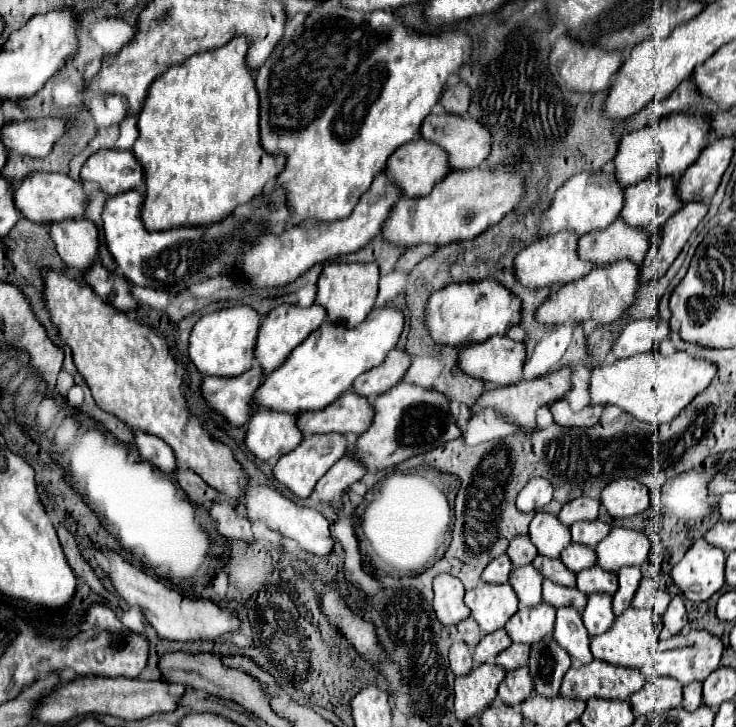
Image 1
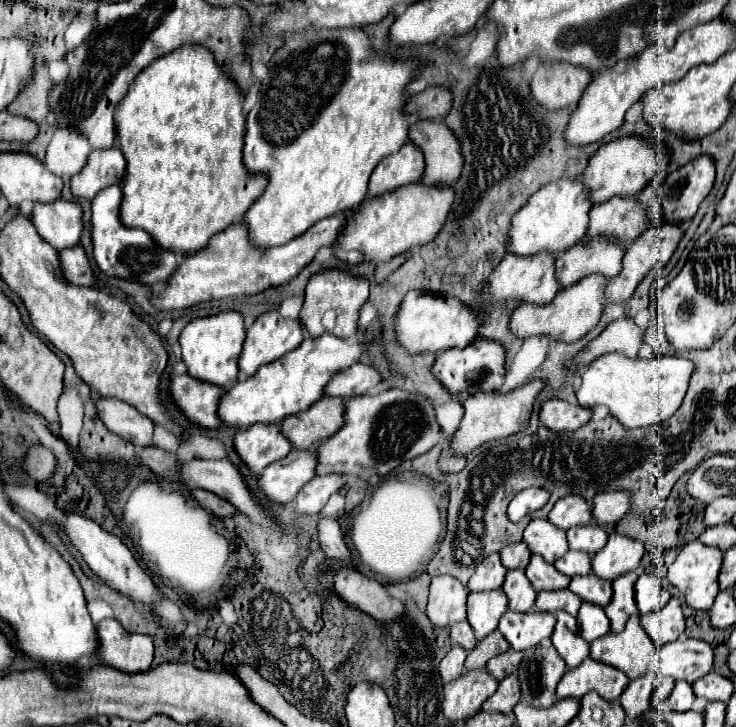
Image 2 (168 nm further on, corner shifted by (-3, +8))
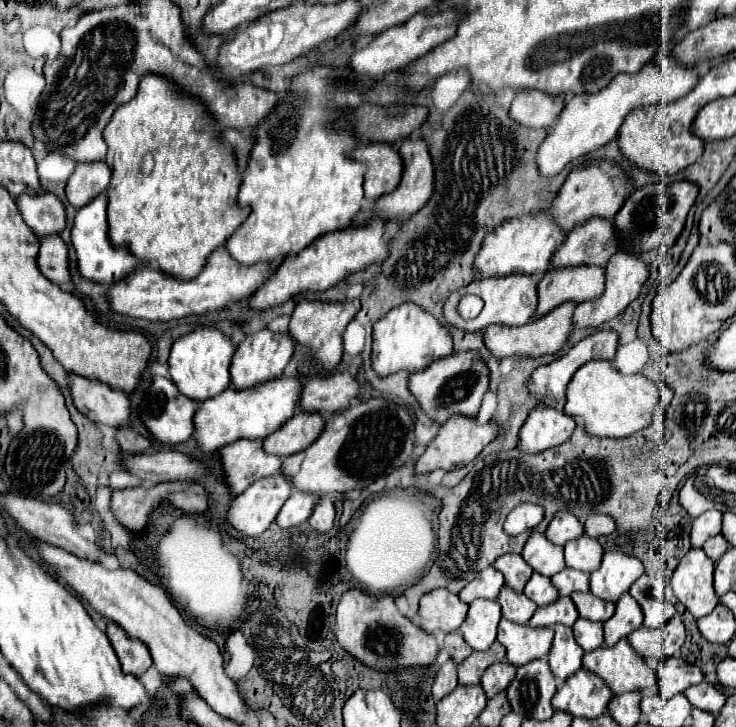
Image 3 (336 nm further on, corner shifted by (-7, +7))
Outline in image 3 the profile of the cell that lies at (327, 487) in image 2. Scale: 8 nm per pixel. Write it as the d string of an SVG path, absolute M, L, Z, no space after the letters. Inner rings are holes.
M292 490L292 494L284 502L284 506L280 508L280 514L276 516L276 524L280 528L290 528L290 526L298 526L298 524L306 522L316 506L316 500L318 500L318 496L314 496L314 494Z

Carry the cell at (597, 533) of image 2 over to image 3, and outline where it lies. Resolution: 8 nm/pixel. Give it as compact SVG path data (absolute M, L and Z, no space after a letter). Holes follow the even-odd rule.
M582 534L578 540L572 540L564 546L564 560L568 568L574 570L582 570L586 574L592 574L602 560L604 548L600 546L598 540L588 538L586 534Z

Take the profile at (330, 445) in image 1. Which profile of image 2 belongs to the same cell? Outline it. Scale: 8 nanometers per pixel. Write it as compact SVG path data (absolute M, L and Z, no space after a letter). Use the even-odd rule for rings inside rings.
M318 447L292 449L280 461L268 465L260 477L260 489L274 503L290 503L296 493L316 475Z

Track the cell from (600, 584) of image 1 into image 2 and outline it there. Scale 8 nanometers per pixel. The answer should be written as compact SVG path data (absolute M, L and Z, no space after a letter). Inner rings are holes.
M590 573L588 577L572 577L572 583L568 589L572 589L584 601L590 601L602 607L606 607L612 599L612 581L600 581L600 577L594 577L594 573Z

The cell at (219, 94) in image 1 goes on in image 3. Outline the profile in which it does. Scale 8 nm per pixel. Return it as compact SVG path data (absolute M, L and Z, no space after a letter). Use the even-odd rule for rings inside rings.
M146 74L140 82L136 98L118 106L108 126L104 128L104 142L108 144L108 166L112 180L106 188L108 194L108 232L116 246L128 246L140 262L156 262L158 270L176 278L192 280L204 260L222 246L248 218L248 208L236 204L236 190L240 176L232 150L218 136L220 128L212 124L212 116L196 98L180 94L172 82L160 76Z

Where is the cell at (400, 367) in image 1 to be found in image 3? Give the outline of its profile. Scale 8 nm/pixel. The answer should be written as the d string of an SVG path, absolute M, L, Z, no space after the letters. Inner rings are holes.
M336 372L326 378L310 376L300 390L300 408L330 416L348 408L358 396L358 382L348 372Z

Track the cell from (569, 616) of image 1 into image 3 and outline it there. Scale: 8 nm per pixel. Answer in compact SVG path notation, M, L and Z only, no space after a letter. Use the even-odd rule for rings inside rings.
M554 626L554 642L548 652L548 664L556 680L566 680L576 670L582 668L584 650L576 644L572 628Z

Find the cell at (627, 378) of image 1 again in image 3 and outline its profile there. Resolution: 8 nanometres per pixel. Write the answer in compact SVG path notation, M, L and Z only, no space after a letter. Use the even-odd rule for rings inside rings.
M592 360L586 362L568 384L564 414L582 418L588 436L624 438L632 436L652 422L652 410L662 398L668 406L672 400L672 390L668 386L660 388L642 374L620 374L610 366L608 360Z

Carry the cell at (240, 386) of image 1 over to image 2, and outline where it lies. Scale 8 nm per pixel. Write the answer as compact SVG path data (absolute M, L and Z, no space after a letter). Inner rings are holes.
M186 371L174 373L170 381L170 393L176 405L192 423L206 429L222 425L216 405L220 405L220 397L224 397L226 391L228 389L220 389L218 385L208 385L208 381L196 381L194 377L188 377Z

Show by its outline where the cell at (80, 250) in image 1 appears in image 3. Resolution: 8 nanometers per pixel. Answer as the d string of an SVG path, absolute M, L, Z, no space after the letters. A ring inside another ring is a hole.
M40 192L36 196L20 194L16 198L24 222L36 236L56 234L66 226L66 212L62 202L52 192Z

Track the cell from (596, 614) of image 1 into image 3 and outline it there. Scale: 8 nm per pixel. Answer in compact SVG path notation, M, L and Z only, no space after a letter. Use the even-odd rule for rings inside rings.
M584 618L576 620L574 624L574 638L582 650L592 652L604 644L604 630L600 622L588 622Z

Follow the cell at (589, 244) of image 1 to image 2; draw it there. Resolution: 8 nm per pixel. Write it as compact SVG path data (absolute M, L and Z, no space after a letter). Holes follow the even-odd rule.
M592 241L592 245L574 245L556 259L556 277L562 287L568 287L590 273L616 277L620 273L620 257L624 245L608 245L608 241Z

